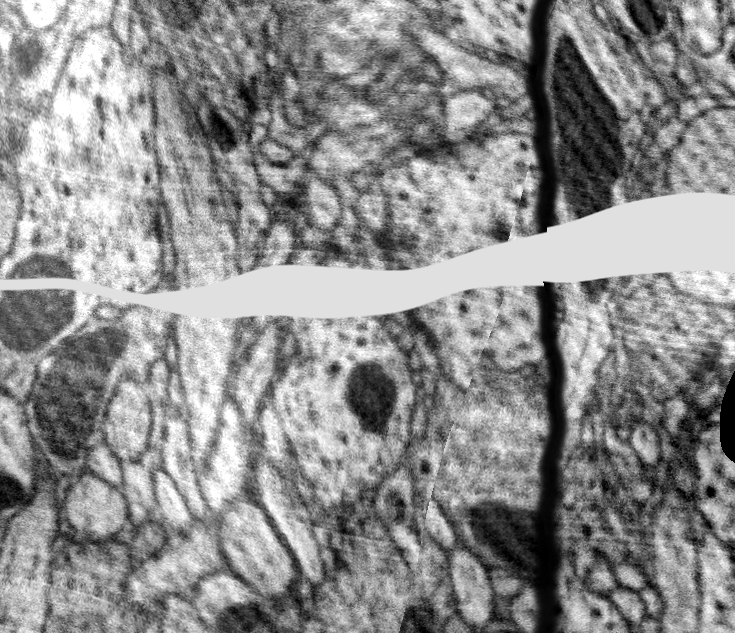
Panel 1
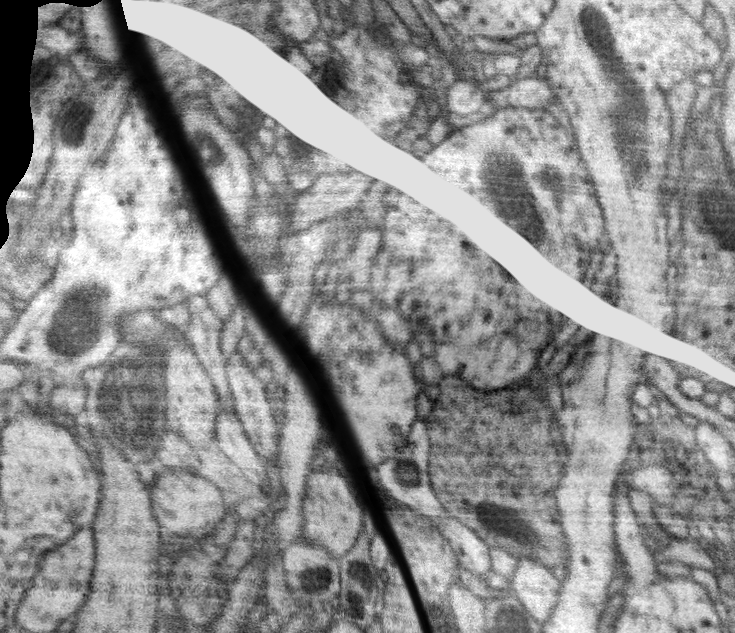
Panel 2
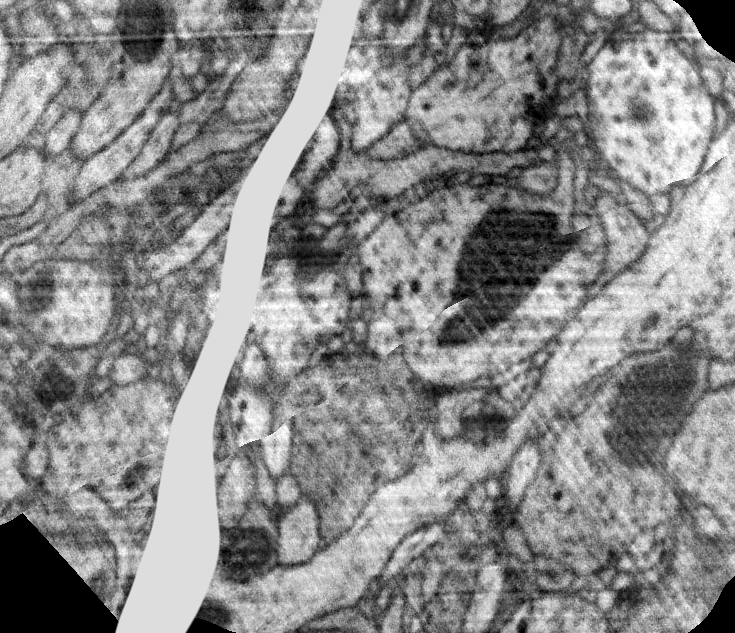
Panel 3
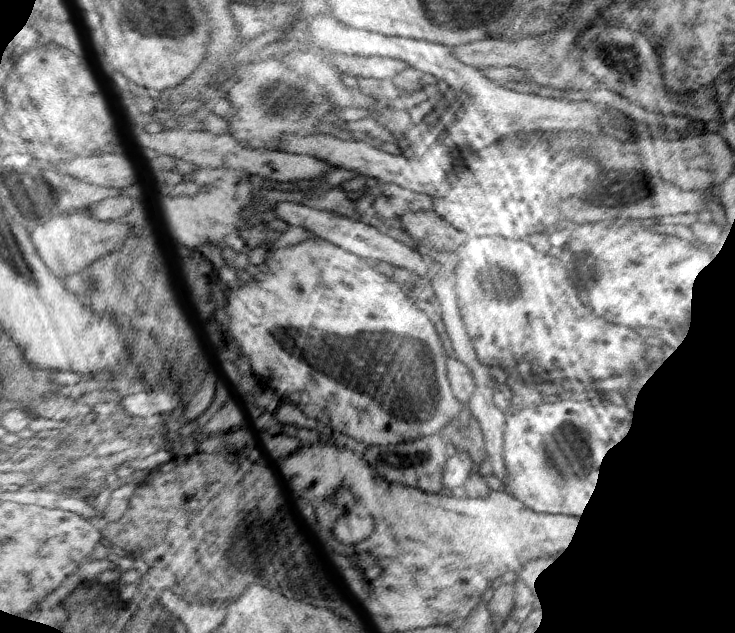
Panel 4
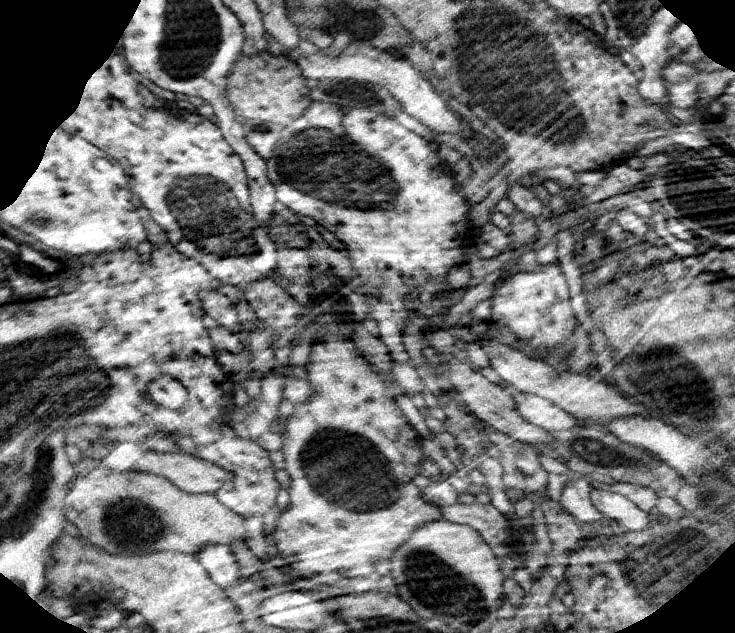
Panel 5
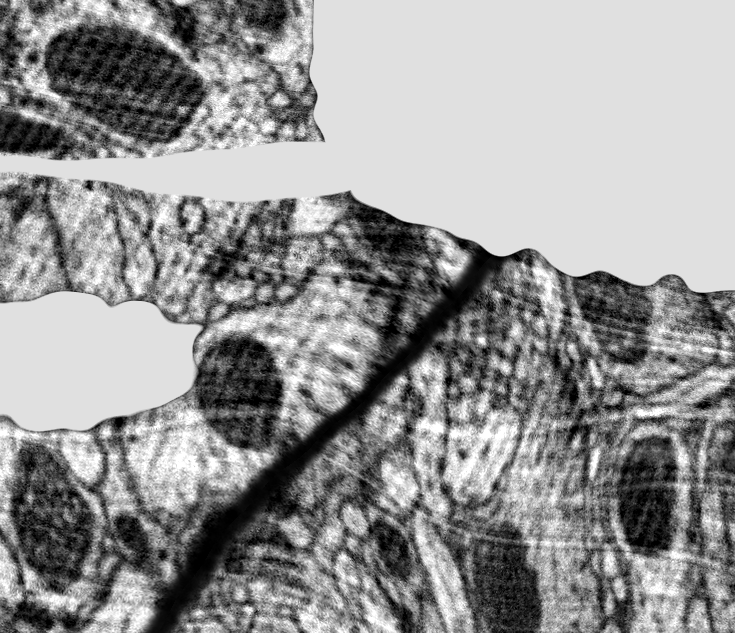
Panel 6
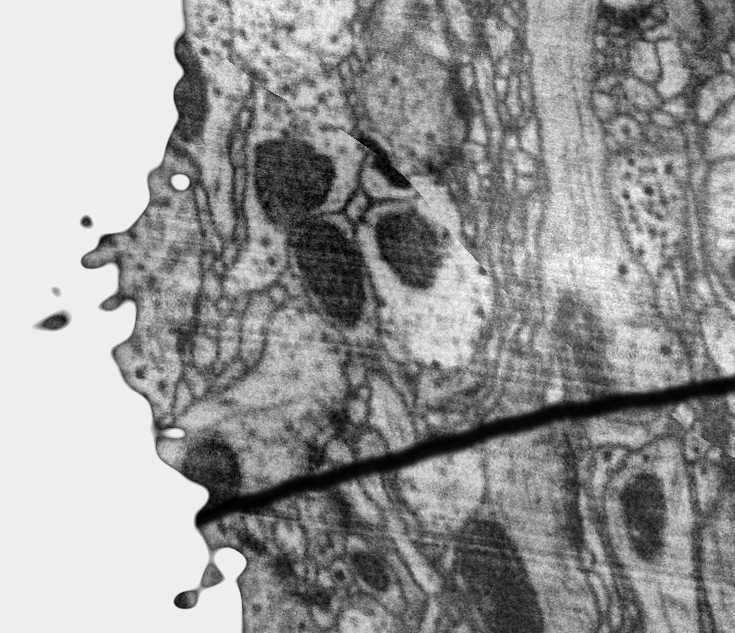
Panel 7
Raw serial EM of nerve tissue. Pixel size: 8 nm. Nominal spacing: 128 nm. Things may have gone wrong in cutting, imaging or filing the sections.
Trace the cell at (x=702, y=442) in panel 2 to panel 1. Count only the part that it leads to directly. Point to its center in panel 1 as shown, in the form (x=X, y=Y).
(x=644, y=439)

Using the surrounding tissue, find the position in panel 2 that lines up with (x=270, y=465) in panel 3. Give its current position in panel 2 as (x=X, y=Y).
(x=465, y=550)

